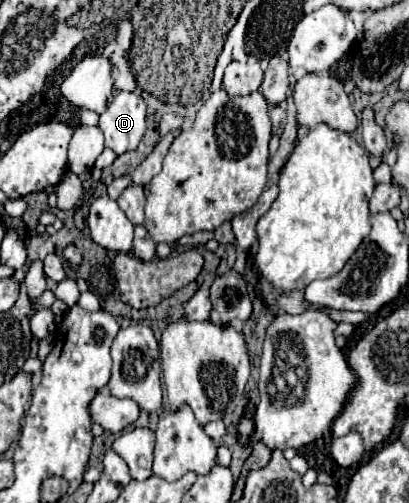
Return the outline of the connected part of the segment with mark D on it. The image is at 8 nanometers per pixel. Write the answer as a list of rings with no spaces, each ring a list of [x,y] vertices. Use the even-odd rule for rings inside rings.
[[[115,93],[107,111],[99,115],[99,129],[105,135],[105,147],[115,155],[123,155],[139,145],[145,135],[147,105],[141,95]]]

